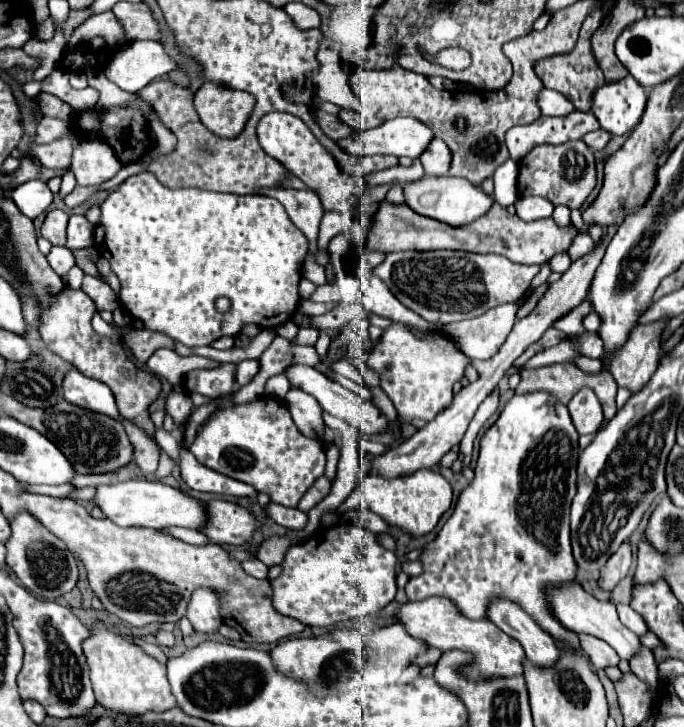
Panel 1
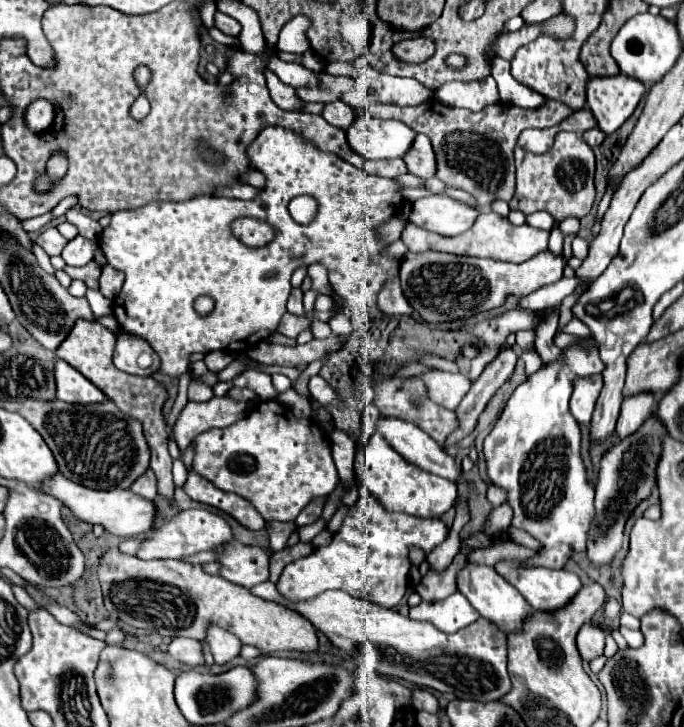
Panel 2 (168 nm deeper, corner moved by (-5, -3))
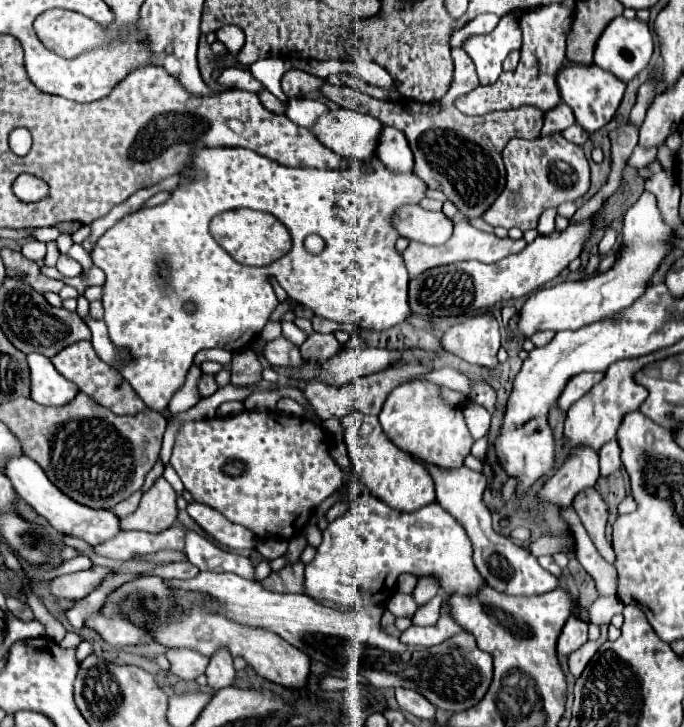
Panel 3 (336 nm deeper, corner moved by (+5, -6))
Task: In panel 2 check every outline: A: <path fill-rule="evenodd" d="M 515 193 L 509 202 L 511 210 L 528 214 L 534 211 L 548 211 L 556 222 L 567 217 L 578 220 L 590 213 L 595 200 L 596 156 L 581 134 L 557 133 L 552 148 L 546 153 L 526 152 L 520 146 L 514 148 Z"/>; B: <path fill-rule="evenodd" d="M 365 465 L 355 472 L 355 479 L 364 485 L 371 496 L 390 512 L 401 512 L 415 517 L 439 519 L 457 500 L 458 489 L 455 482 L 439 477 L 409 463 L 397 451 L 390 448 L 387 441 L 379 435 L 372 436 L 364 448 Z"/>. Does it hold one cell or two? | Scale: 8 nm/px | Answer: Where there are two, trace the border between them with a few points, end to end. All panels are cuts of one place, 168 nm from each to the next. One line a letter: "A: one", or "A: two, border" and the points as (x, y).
A: one
B: one

